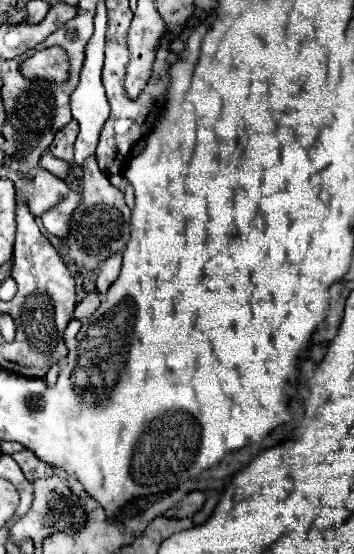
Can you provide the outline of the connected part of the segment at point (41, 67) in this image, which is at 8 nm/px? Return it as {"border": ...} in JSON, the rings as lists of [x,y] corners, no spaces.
{"border":[[[48,47],[42,51],[36,51],[32,57],[20,61],[20,73],[28,79],[42,79],[52,83],[68,81],[70,61],[68,53],[60,47]]]}

